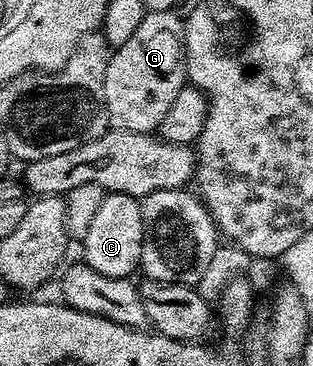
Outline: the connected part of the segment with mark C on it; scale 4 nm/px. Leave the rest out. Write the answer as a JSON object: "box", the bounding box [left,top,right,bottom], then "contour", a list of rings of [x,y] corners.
{"box":[82,191,144,279],"contour":[[[117,191],[105,194],[102,205],[98,205],[98,213],[94,213],[94,221],[90,221],[90,229],[86,229],[82,240],[84,246],[83,262],[90,265],[90,269],[98,269],[98,273],[105,277],[127,279],[137,274],[142,245],[144,244],[144,209],[141,200],[135,195],[123,195]]]}

